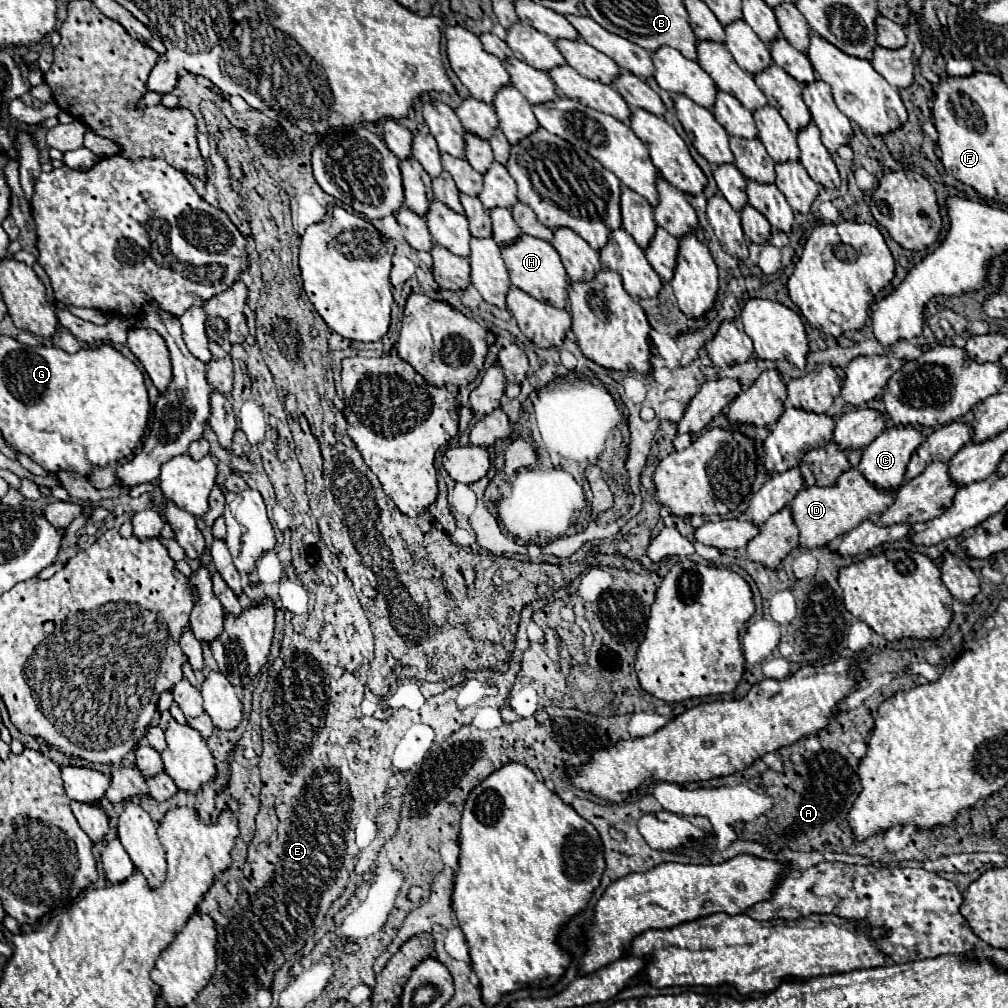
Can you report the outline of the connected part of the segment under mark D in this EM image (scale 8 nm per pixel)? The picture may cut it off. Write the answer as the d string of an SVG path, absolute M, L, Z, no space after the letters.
M849 469L839 475L837 483L831 487L803 487L793 503L793 519L799 527L799 537L803 547L821 547L831 543L835 537L855 529L861 521L865 521L869 515L881 515L885 509L895 501L897 489L879 489L873 483L869 483L859 469Z

